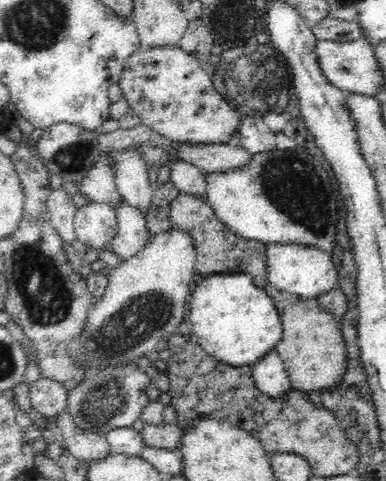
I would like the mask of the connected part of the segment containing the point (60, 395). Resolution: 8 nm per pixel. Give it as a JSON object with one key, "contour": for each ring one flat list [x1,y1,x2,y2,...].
{"contour":[[41,378,30,384,29,397,32,408,48,419,67,409,68,393,60,383]]}

